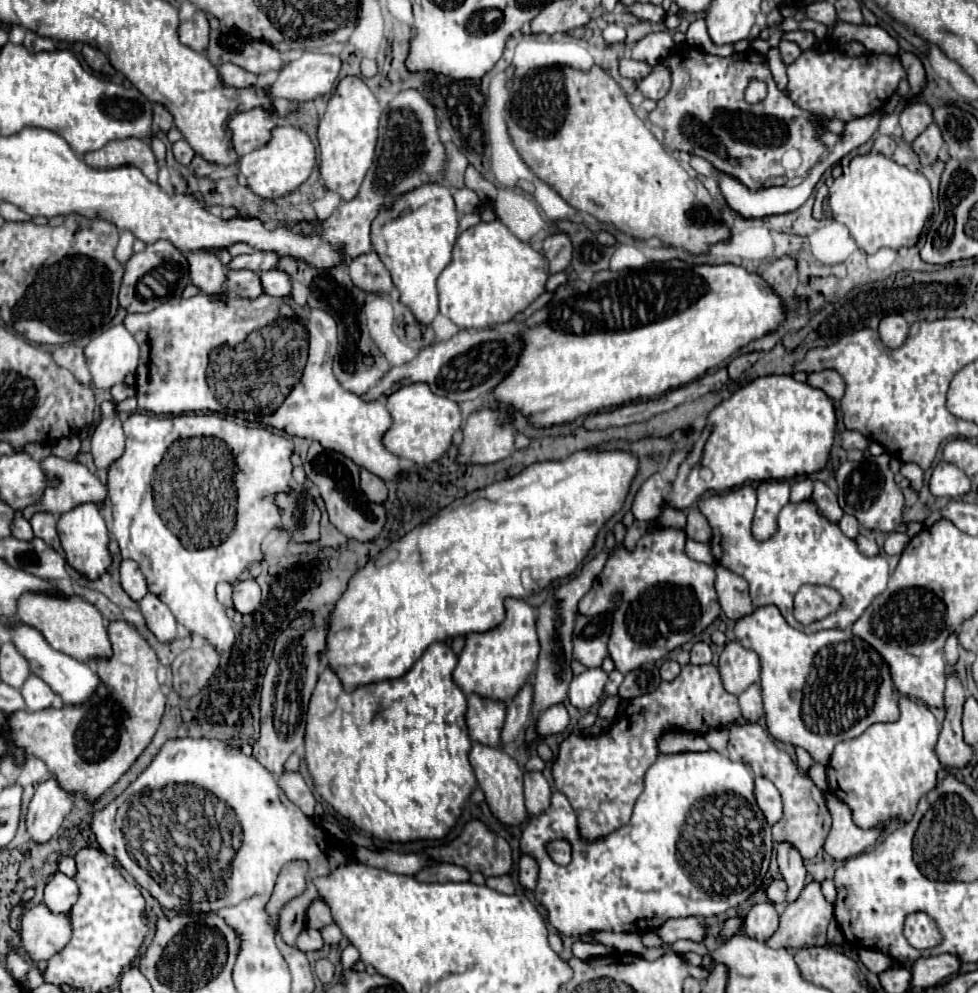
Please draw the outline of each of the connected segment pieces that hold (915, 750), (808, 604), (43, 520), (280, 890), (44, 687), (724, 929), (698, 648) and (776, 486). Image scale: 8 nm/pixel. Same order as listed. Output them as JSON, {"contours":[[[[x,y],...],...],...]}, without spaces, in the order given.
{"contours":[[[[909,697],[899,699],[899,711],[901,713],[897,721],[871,725],[869,729],[865,729],[865,733],[861,733],[861,737],[837,743],[827,765],[829,791],[837,799],[845,801],[845,805],[851,809],[855,825],[861,829],[871,829],[877,823],[885,823],[897,817],[909,821],[915,813],[917,801],[937,785],[935,773],[939,771],[939,761],[935,755],[935,741],[941,731],[939,721],[935,719],[935,715],[929,711],[927,705],[911,701]]],[[[803,585],[796,593],[793,603],[793,614],[802,624],[811,624],[841,607],[841,595],[829,587]]],[[[35,513],[35,515],[31,517],[31,527],[33,527],[35,537],[43,539],[43,541],[45,541],[51,549],[55,549],[57,553],[63,553],[55,525],[57,525],[57,521],[55,521],[55,517],[53,517],[51,513]]],[[[293,861],[287,863],[277,879],[273,897],[267,905],[267,911],[275,917],[277,911],[293,897],[297,897],[299,893],[303,893],[305,889],[305,875],[307,875],[307,863],[305,861]]],[[[29,675],[25,679],[25,685],[21,687],[21,695],[29,711],[41,711],[41,709],[51,707],[51,701],[55,697],[51,687],[45,681],[41,681],[37,675]]],[[[729,917],[729,919],[725,919],[723,925],[721,925],[719,937],[721,937],[721,939],[731,937],[733,933],[737,933],[737,931],[741,929],[741,925],[743,925],[743,919],[741,919],[741,917]]],[[[695,643],[691,649],[691,665],[711,663],[711,647],[707,643]]],[[[784,480],[762,481],[757,487],[757,511],[753,517],[753,537],[769,539],[777,533],[777,513],[790,501],[790,484]]]]}

